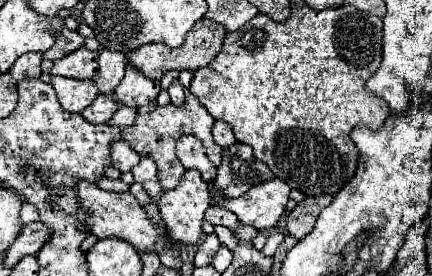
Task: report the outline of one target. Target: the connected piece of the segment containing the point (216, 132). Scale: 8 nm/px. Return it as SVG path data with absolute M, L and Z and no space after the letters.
M215 122L215 126L213 126L213 138L215 138L215 142L221 146L221 148L229 148L231 144L235 144L237 142L237 138L233 136L233 130L229 128L229 124L225 124L225 122Z

